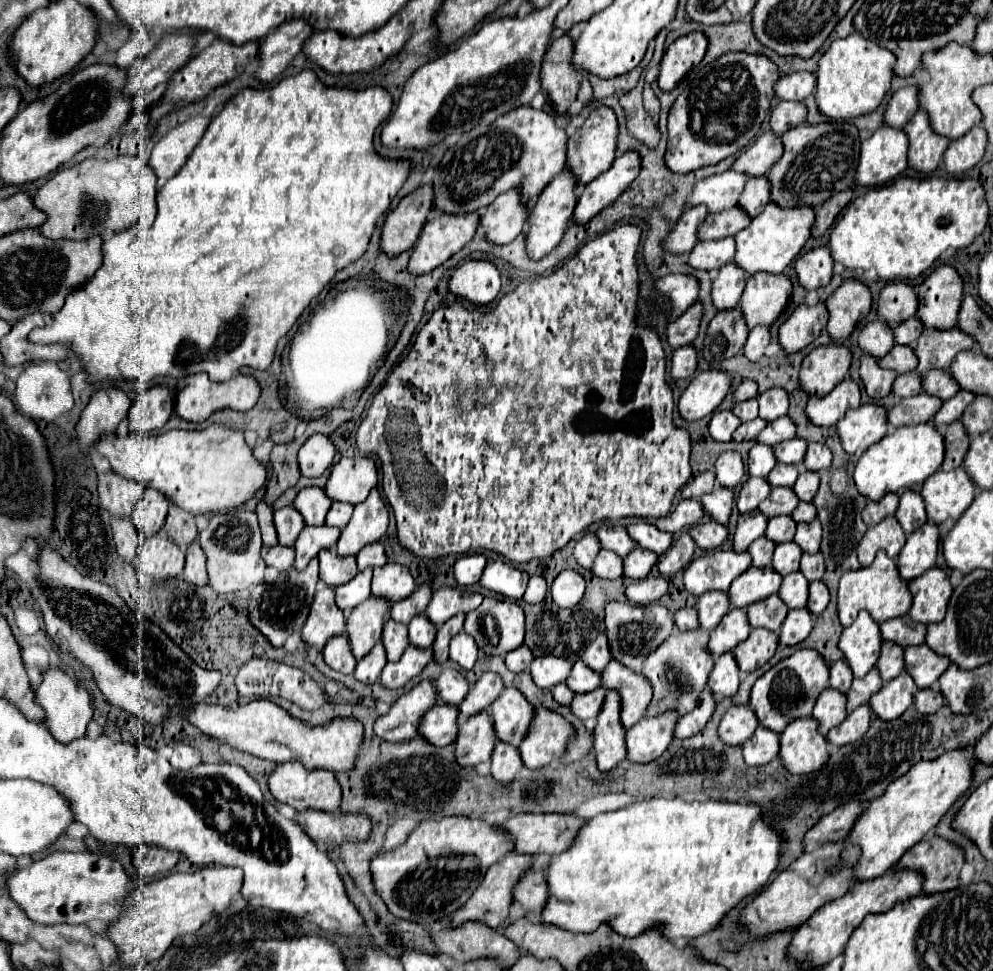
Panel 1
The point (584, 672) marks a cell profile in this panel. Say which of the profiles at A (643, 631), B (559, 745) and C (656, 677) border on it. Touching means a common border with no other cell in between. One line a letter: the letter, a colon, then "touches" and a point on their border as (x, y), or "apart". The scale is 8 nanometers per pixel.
A: apart
B: apart
C: apart

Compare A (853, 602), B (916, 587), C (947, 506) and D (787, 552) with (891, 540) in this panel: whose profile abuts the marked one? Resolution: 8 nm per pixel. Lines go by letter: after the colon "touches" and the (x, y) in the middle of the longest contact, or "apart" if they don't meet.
A: touches (874, 557)
B: apart
C: apart
D: apart

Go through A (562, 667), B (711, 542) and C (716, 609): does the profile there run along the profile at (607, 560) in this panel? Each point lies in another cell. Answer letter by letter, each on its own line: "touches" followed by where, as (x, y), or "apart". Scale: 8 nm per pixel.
A: apart
B: apart
C: apart

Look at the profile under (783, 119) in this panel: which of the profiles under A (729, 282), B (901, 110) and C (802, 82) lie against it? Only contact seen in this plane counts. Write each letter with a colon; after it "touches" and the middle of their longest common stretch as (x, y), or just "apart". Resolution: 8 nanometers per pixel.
A: apart
B: apart
C: touches (790, 100)

